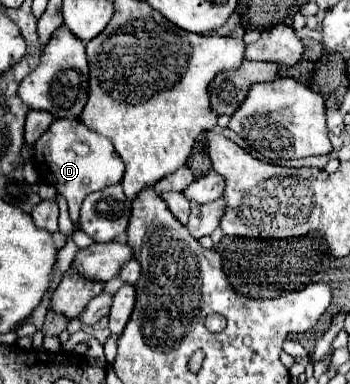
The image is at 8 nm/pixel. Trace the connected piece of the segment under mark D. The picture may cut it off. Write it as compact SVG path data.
M57 119L51 127L35 141L33 167L39 171L41 179L57 189L67 199L71 221L79 221L79 209L83 199L107 185L117 185L123 179L123 161L109 139L95 135L81 119Z

